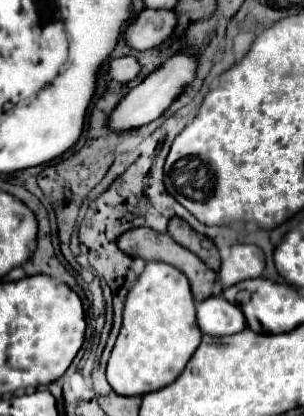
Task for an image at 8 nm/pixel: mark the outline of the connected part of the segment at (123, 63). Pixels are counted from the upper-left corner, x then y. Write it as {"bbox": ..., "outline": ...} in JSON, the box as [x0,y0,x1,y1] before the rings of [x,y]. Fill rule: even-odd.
{"bbox":[109,56,141,82],"outline":[[[123,56],[123,58],[113,58],[109,62],[109,76],[117,82],[129,82],[133,80],[141,70],[141,64],[133,56]]]}

